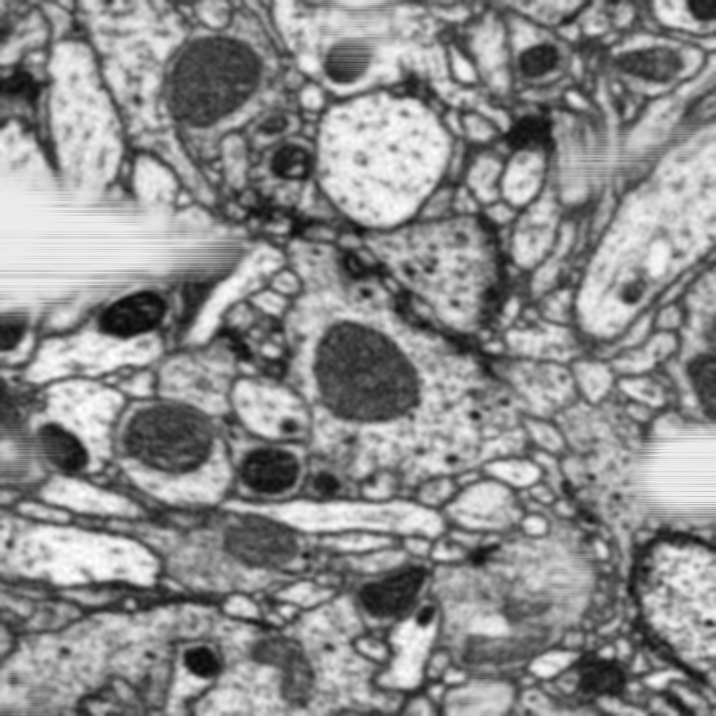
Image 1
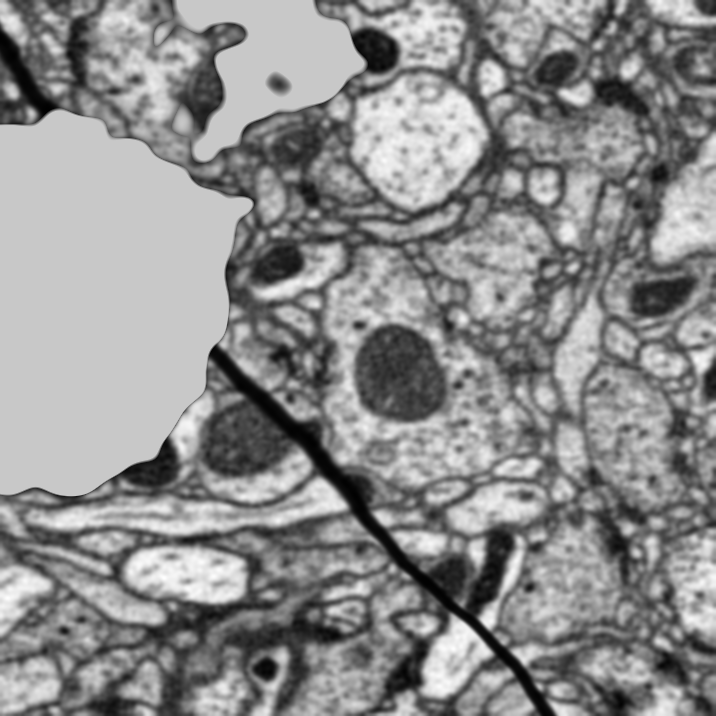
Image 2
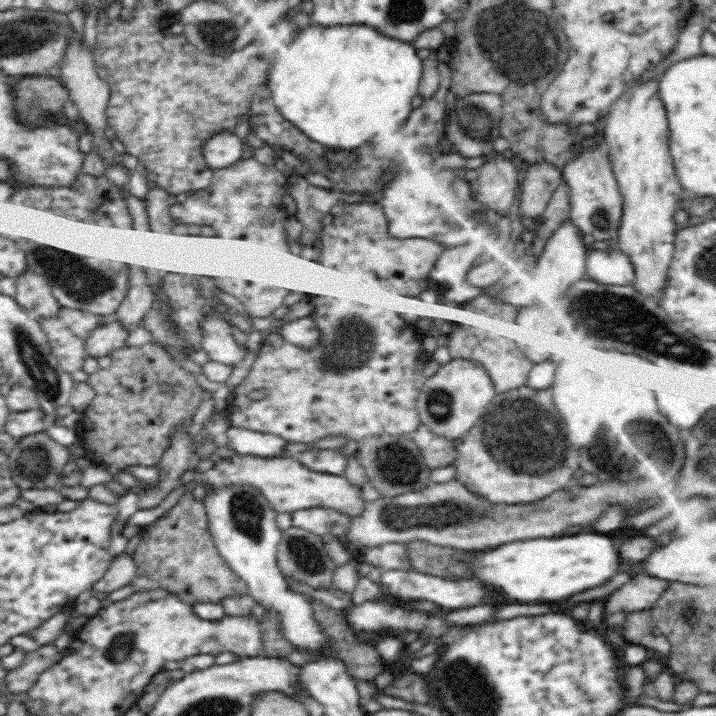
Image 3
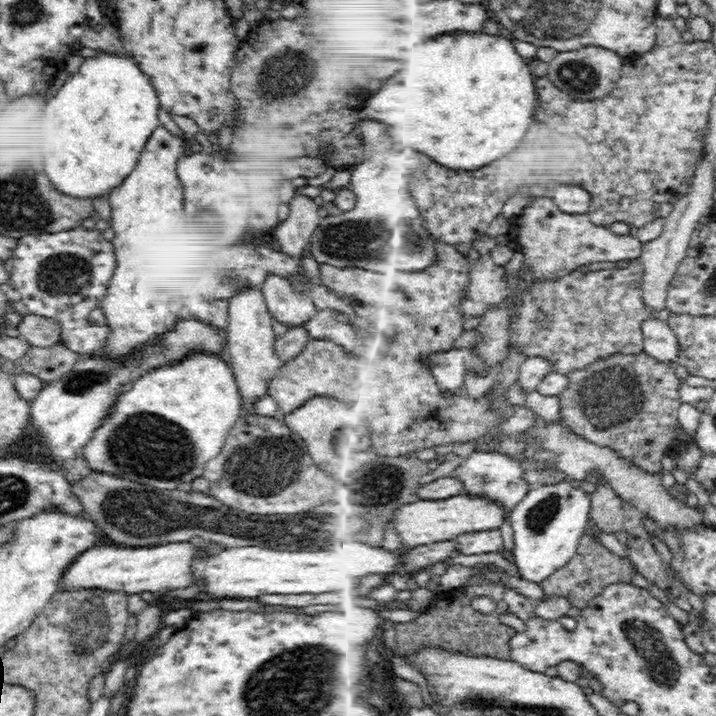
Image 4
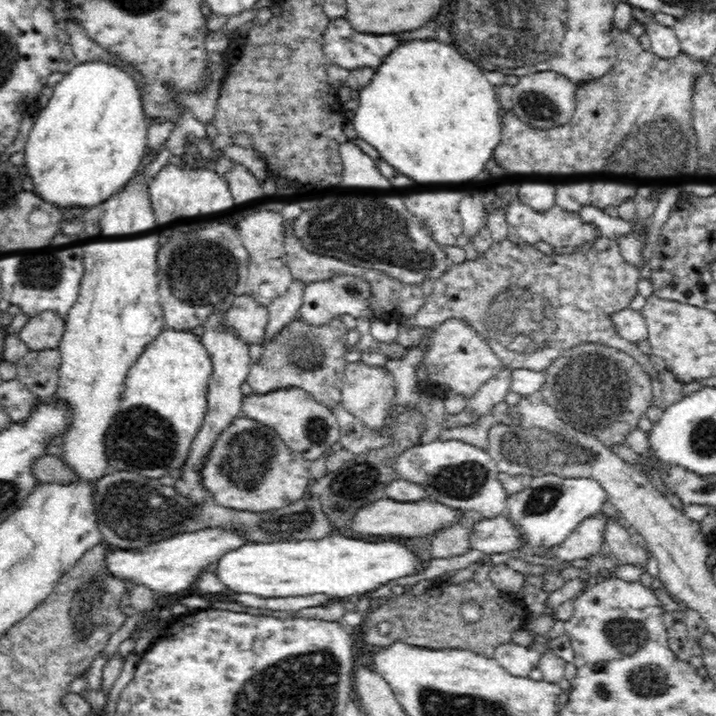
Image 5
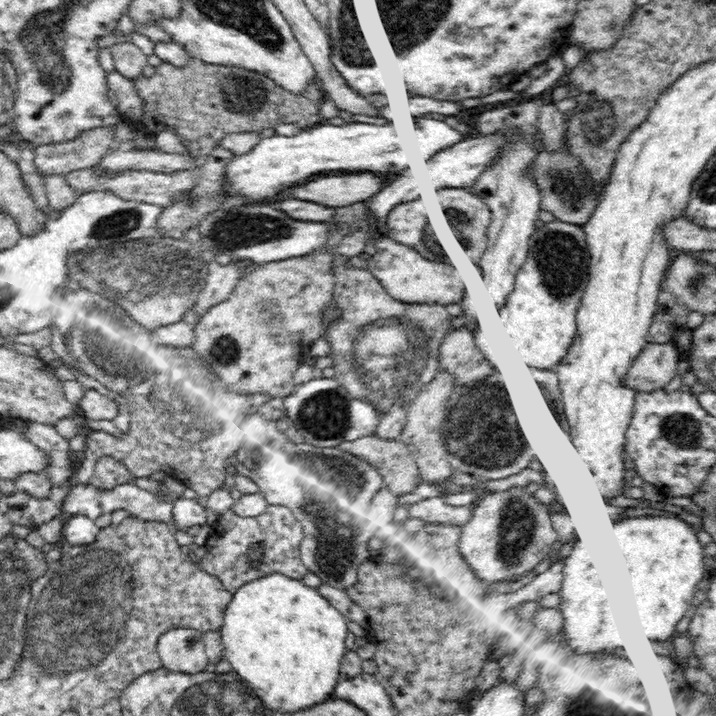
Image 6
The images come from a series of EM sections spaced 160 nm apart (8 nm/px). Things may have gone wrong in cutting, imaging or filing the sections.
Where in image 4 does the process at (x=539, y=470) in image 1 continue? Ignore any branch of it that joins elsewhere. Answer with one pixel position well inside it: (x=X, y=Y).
(x=487, y=475)

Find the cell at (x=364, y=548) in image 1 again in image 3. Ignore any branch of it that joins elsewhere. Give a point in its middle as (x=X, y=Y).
(x=319, y=521)

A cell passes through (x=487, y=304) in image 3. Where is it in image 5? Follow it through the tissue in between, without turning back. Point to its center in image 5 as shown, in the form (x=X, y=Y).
(x=305, y=356)

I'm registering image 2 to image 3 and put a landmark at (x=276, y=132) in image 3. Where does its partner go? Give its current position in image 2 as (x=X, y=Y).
(x=485, y=180)

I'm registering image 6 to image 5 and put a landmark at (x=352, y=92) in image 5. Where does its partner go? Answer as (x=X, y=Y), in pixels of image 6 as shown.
(x=358, y=650)

